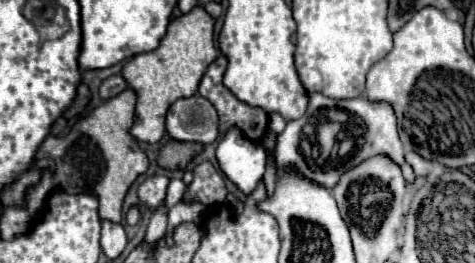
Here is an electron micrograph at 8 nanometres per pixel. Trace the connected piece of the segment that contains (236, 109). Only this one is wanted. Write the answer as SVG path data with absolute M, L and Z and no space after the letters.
M219 56L205 72L199 84L199 94L207 98L219 112L219 122L221 122L221 134L229 130L229 126L237 126L245 138L251 142L261 144L267 136L267 126L269 126L269 116L261 108L251 108L243 102L239 102L221 82L223 72L227 68L225 56Z

